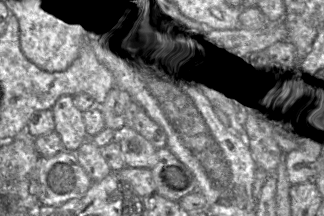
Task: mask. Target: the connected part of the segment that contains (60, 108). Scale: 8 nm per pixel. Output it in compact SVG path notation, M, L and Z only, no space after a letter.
M69 95L60 96L52 107L55 122L55 131L59 134L64 150L75 152L83 142L87 140L87 133L81 112L74 104L73 97Z

